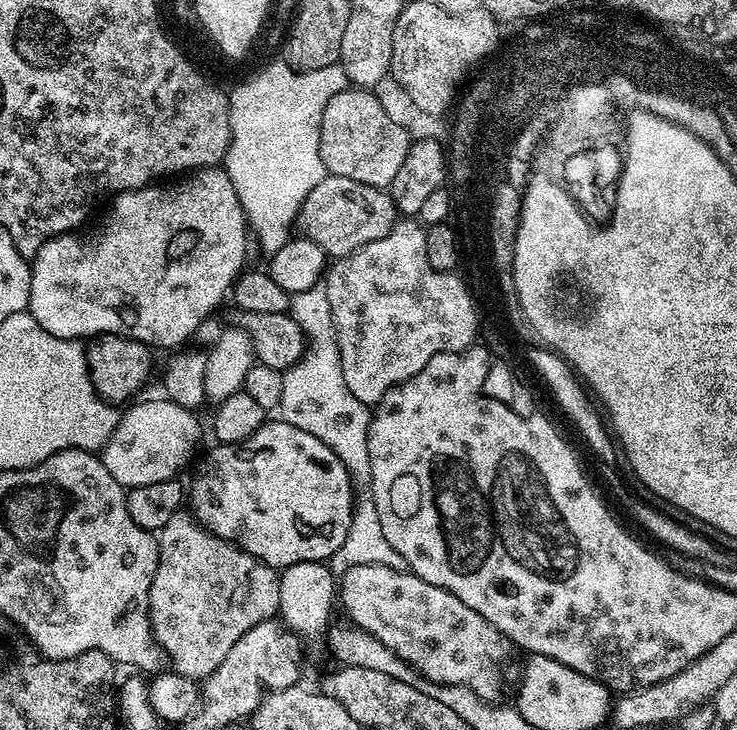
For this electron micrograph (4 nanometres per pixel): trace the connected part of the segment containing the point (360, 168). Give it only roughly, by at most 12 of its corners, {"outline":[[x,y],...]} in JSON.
{"outline":[[374,93],[326,102],[327,175],[387,189],[407,127]]}

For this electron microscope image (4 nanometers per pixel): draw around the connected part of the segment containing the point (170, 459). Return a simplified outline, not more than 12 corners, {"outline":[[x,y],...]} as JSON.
{"outline":[[169,398],[135,404],[100,456],[128,490],[175,479],[200,424]]}

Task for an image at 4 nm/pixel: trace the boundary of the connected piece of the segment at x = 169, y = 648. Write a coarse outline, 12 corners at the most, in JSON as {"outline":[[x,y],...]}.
{"outline":[[188,514],[158,533],[148,606],[203,681],[280,610],[277,573]]}

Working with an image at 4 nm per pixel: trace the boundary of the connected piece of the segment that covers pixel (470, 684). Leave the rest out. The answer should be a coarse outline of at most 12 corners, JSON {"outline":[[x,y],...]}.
{"outline":[[361,564],[338,600],[436,686],[505,695],[514,648],[411,571]]}

